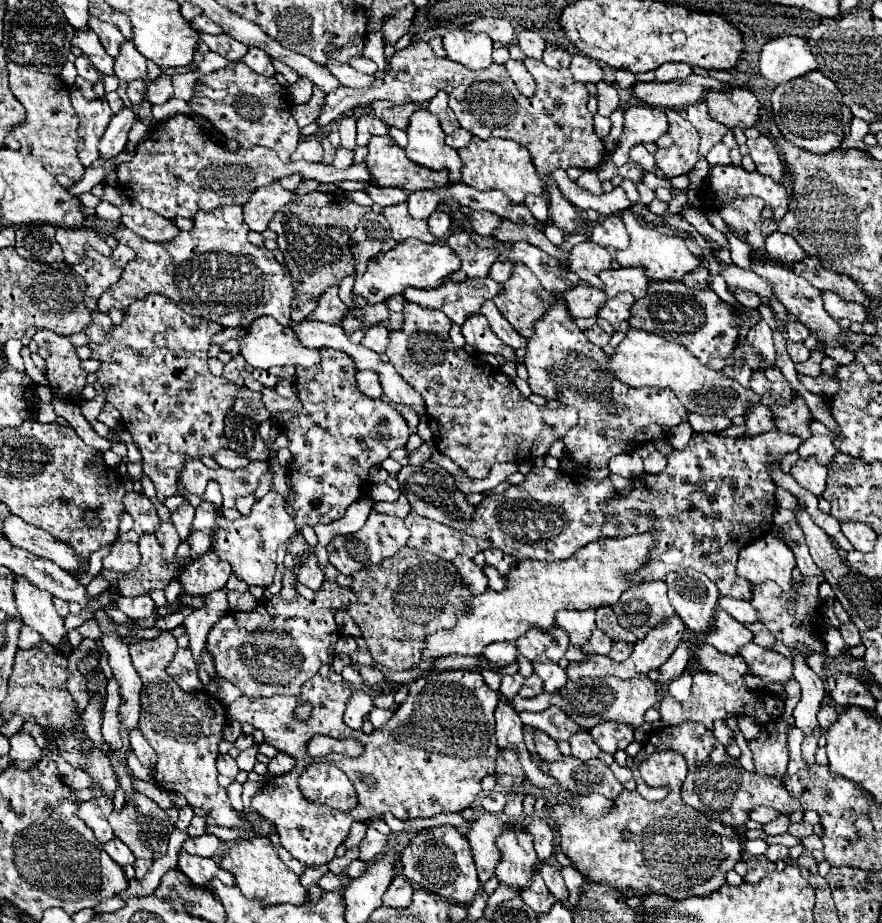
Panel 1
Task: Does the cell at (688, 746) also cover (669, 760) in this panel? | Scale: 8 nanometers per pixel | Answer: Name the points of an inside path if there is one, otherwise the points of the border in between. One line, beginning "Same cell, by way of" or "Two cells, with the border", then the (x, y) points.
Two cells, with the border (652, 753), (674, 750), (680, 752), (687, 759), (688, 774), (683, 784), (683, 790), (681, 790), (681, 796), (684, 803), (695, 809)

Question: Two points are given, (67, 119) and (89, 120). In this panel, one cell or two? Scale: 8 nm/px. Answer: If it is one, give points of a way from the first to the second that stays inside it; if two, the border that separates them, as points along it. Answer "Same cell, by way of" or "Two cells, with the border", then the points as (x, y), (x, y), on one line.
Two cells, with the border (72, 88), (70, 99), (79, 119), (77, 134), (80, 142), (77, 154), (80, 163), (85, 168)

